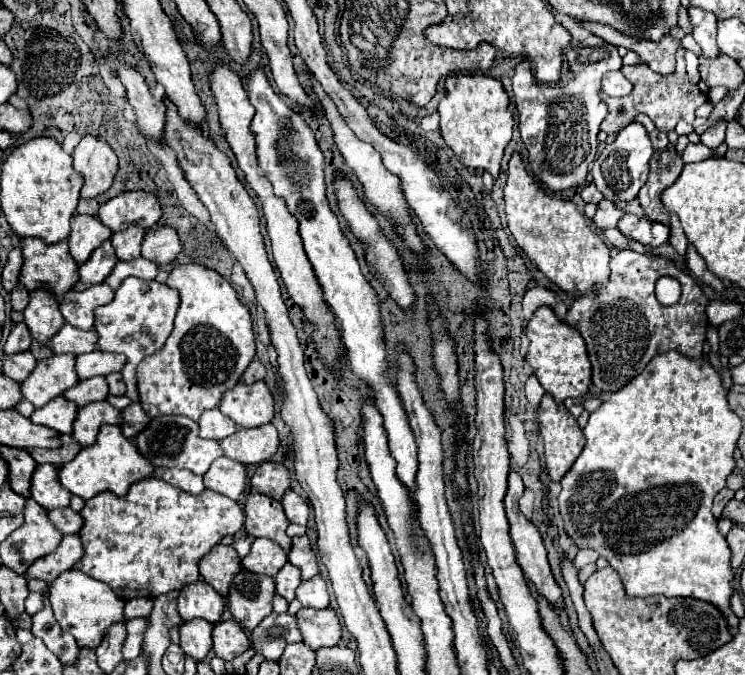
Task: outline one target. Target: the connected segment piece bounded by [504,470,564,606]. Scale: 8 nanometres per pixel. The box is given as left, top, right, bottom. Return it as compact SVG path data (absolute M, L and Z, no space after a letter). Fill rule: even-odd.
M510 470L508 474L508 492L506 492L506 498L504 498L504 504L506 504L506 516L508 516L508 522L510 522L510 536L512 536L512 542L514 542L514 548L516 548L516 556L518 556L518 564L524 572L524 576L534 584L536 592L540 596L544 596L550 604L558 604L558 606L564 606L562 604L562 594L560 594L560 586L556 584L554 576L552 576L552 570L550 570L550 564L548 564L548 558L546 558L546 548L544 548L544 540L538 532L538 528L520 512L518 508L518 500L520 496L524 494L524 484L522 484L522 478L516 470Z

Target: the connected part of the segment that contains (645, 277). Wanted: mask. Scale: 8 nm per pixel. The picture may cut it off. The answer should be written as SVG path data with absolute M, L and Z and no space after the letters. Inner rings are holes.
M630 250L618 252L610 260L610 270L610 280L606 286L600 286L600 294L596 298L576 298L566 316L566 324L576 328L586 342L592 362L592 382L598 390L616 392L624 388L654 356L670 350L682 352L692 360L702 358L708 328L704 312L708 298L690 274L676 268L676 264L664 256L640 256ZM662 276L674 276L682 284L682 298L676 306L662 306L654 296L654 284Z

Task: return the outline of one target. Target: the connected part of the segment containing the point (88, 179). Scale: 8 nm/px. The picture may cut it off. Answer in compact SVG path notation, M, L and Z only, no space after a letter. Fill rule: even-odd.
M84 136L74 148L74 170L82 174L82 198L94 198L112 186L118 170L118 158L108 142L96 136Z

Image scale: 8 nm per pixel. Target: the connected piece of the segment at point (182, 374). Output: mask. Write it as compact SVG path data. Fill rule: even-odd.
M180 264L172 268L166 284L180 292L180 306L176 312L174 330L166 344L152 356L146 356L146 360L142 360L136 370L140 404L150 418L160 414L184 414L192 420L198 420L204 410L218 406L222 394L240 380L240 374L254 358L256 346L252 320L248 308L240 304L236 290L230 286L230 282L212 268L200 264Z

